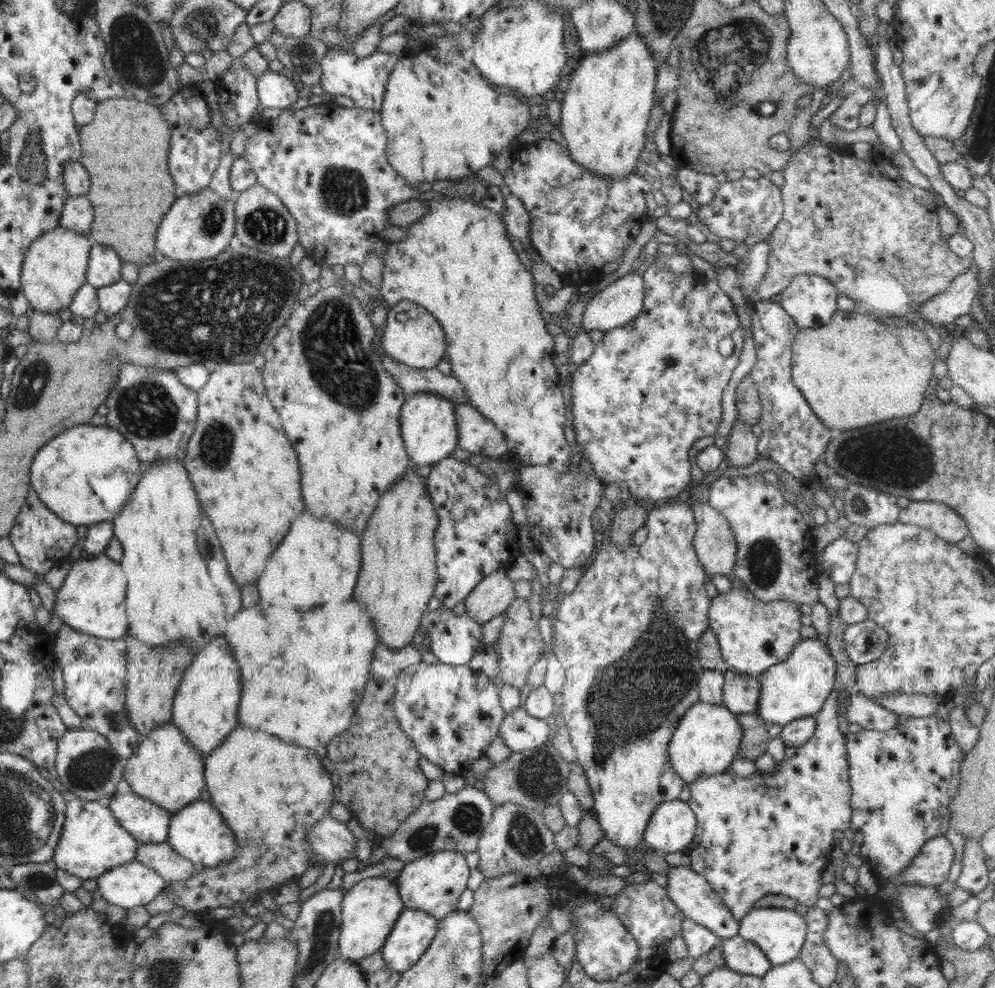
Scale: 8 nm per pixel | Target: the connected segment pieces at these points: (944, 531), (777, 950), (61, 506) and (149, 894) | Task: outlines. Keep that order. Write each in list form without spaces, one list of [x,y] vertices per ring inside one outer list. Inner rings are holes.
[[[911,501],[900,511],[898,522],[930,529],[949,543],[960,542],[969,534],[966,521],[947,504]]]
[[[753,908],[739,920],[739,925],[738,935],[756,944],[764,952],[772,967],[799,958],[807,933],[807,924],[804,917],[796,913],[794,909]]]
[[[108,425],[103,426],[74,426],[66,432],[58,434],[54,440],[44,443],[36,452],[30,467],[31,488],[41,500],[58,518],[75,525],[93,525],[103,521],[111,521],[116,514],[104,508],[104,500],[100,494],[104,494],[104,488],[110,488],[112,482],[118,484],[119,510],[129,496],[135,491],[138,481],[143,477],[143,465],[137,457],[135,448],[128,442],[124,442],[124,436],[120,432],[114,432]],[[92,482],[100,484],[100,494],[94,490]]]
[[[136,860],[103,872],[97,882],[97,891],[106,902],[125,909],[146,906],[166,885],[154,870]]]

